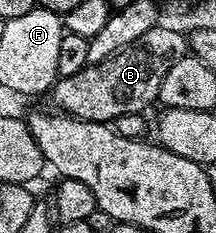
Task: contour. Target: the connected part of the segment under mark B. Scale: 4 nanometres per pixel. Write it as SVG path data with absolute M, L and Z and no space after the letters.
M155 27L106 61L86 66L65 79L57 78L50 92L51 106L57 112L91 123L111 124L112 119L123 115L136 115L159 100L166 69L171 69L174 61L182 61L189 51L189 40L184 33Z

